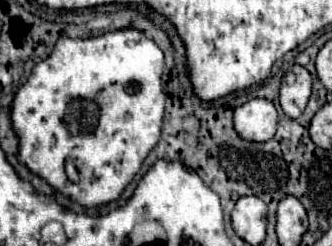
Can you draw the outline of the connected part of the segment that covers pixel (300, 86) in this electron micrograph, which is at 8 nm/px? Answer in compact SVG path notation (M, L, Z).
M294 64L290 72L282 78L280 86L280 106L284 114L290 116L292 120L298 118L308 104L310 92L312 92L312 78L308 70Z

